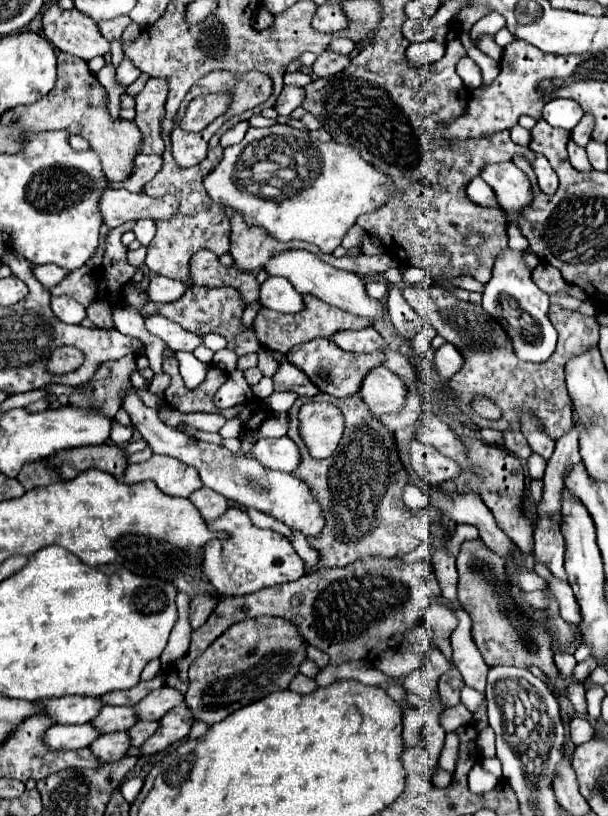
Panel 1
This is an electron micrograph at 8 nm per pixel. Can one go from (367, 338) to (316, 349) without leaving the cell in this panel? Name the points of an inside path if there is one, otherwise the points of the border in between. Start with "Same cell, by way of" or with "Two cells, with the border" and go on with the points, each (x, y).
Two cells, with the border (330, 339), (337, 346), (339, 346), (341, 350), (346, 350), (349, 352), (370, 354), (375, 352), (375, 350), (381, 350)

